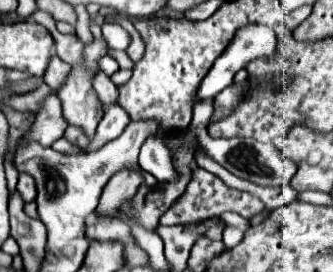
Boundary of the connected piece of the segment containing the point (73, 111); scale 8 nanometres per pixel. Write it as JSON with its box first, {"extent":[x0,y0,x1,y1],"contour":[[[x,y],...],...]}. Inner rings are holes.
{"extent":[59,38,109,136],"contour":[[[93,38],[83,48],[81,66],[71,68],[65,86],[59,90],[63,114],[69,124],[81,126],[89,136],[95,134],[97,122],[101,122],[101,102],[93,90],[93,78],[97,70],[97,58],[107,56],[109,46],[103,38]]]}

